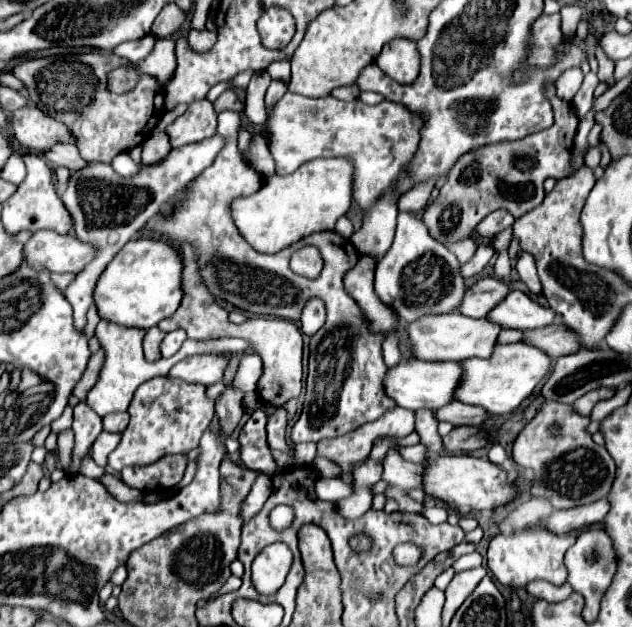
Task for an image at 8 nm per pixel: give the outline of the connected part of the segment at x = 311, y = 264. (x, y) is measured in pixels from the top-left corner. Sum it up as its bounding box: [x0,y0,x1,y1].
[291,246,323,278]

